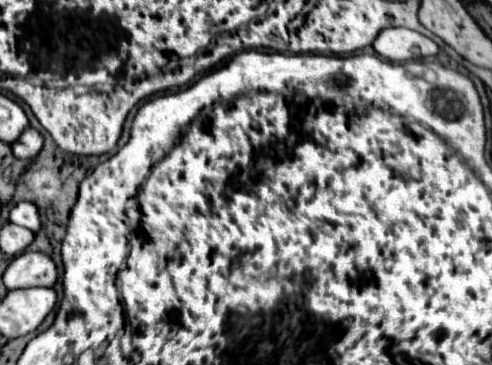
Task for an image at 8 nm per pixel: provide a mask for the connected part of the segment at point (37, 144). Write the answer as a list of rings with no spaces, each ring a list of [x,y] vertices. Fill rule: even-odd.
[[[27,127],[27,129],[19,135],[19,139],[11,143],[11,151],[13,151],[13,155],[15,155],[17,159],[33,159],[33,157],[39,153],[41,147],[43,147],[41,135],[39,135],[35,129],[31,129],[31,127]]]

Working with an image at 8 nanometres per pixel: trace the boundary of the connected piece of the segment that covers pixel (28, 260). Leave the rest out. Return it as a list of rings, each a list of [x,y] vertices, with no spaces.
[[[25,251],[13,259],[13,263],[3,273],[3,283],[7,289],[27,289],[27,287],[53,287],[57,281],[57,267],[45,253]]]

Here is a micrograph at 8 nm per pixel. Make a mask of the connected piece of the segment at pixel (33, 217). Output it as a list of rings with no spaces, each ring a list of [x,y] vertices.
[[[23,201],[23,203],[17,203],[11,213],[9,213],[9,223],[15,223],[15,225],[21,225],[21,227],[27,227],[31,229],[33,233],[39,231],[41,227],[41,221],[39,221],[39,213],[37,213],[37,207],[29,201]]]

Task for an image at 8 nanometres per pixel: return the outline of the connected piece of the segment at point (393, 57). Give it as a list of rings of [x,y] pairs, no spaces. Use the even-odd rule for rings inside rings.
[[[387,27],[379,31],[371,47],[379,57],[393,63],[411,61],[411,59],[415,61],[415,59],[439,53],[439,47],[431,39],[411,29],[397,29],[397,27]]]

